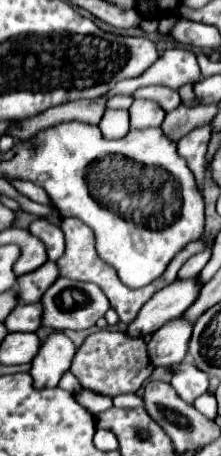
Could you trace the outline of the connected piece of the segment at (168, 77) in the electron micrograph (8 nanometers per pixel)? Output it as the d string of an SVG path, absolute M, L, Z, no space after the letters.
M170 48L142 76L118 82L112 92L132 94L134 90L152 84L162 84L172 90L178 90L184 84L196 84L198 80L200 80L200 68L196 62L196 54L182 48Z

